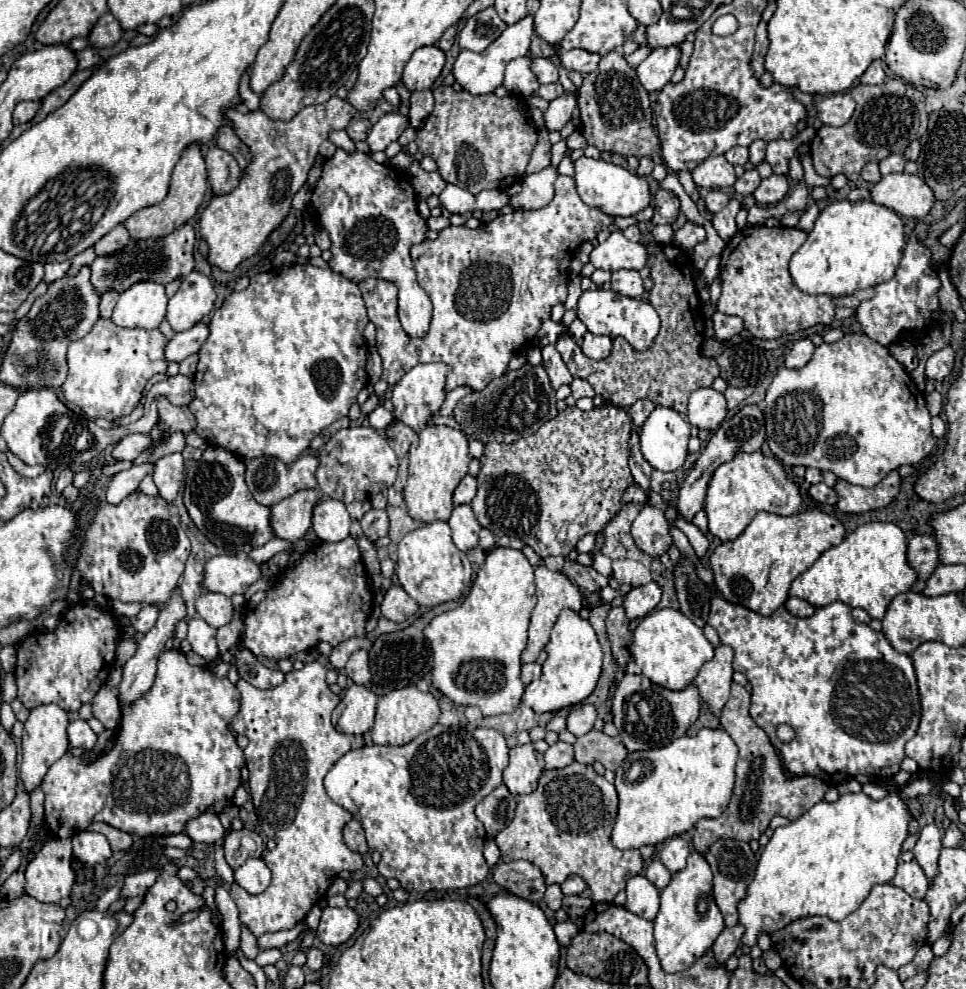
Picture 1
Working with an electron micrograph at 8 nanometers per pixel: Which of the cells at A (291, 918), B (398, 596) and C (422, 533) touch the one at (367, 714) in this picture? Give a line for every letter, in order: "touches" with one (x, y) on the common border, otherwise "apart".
A: touches (348, 733)
B: apart
C: apart

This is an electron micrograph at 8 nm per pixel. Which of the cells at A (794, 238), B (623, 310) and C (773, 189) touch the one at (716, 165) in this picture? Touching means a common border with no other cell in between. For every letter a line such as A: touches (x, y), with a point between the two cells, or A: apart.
A: apart
B: apart
C: apart

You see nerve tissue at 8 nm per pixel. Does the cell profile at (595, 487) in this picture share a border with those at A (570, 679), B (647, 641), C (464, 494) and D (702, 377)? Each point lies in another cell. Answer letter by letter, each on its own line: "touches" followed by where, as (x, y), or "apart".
A: apart
B: apart
C: touches (476, 490)
D: touches (616, 405)

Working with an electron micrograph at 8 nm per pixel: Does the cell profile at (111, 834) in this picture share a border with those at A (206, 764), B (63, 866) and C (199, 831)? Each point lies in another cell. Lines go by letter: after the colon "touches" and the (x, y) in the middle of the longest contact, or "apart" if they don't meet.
A: touches (111, 825)
B: apart
C: apart

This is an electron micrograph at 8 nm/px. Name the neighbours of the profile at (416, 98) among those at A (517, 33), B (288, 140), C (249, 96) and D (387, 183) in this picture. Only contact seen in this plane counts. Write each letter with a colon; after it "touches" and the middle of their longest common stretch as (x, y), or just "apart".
A: apart
B: apart
C: apart
D: apart

